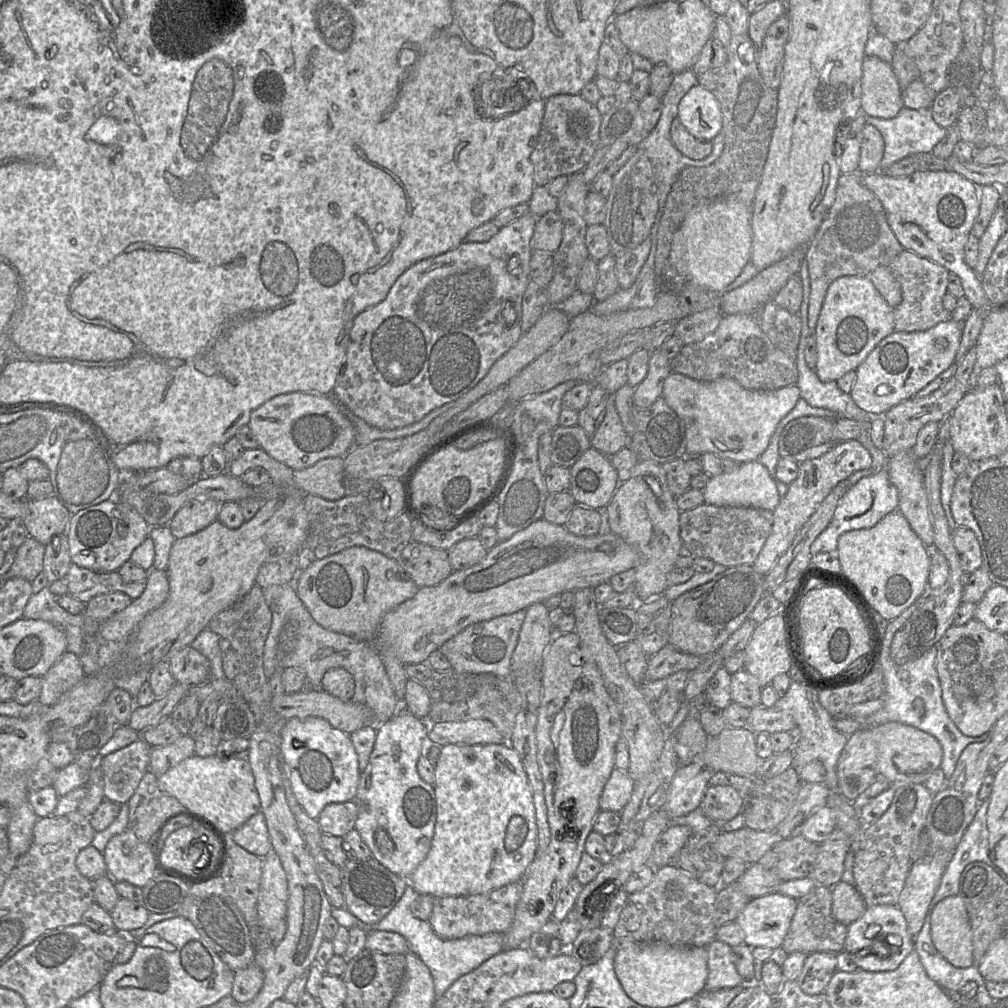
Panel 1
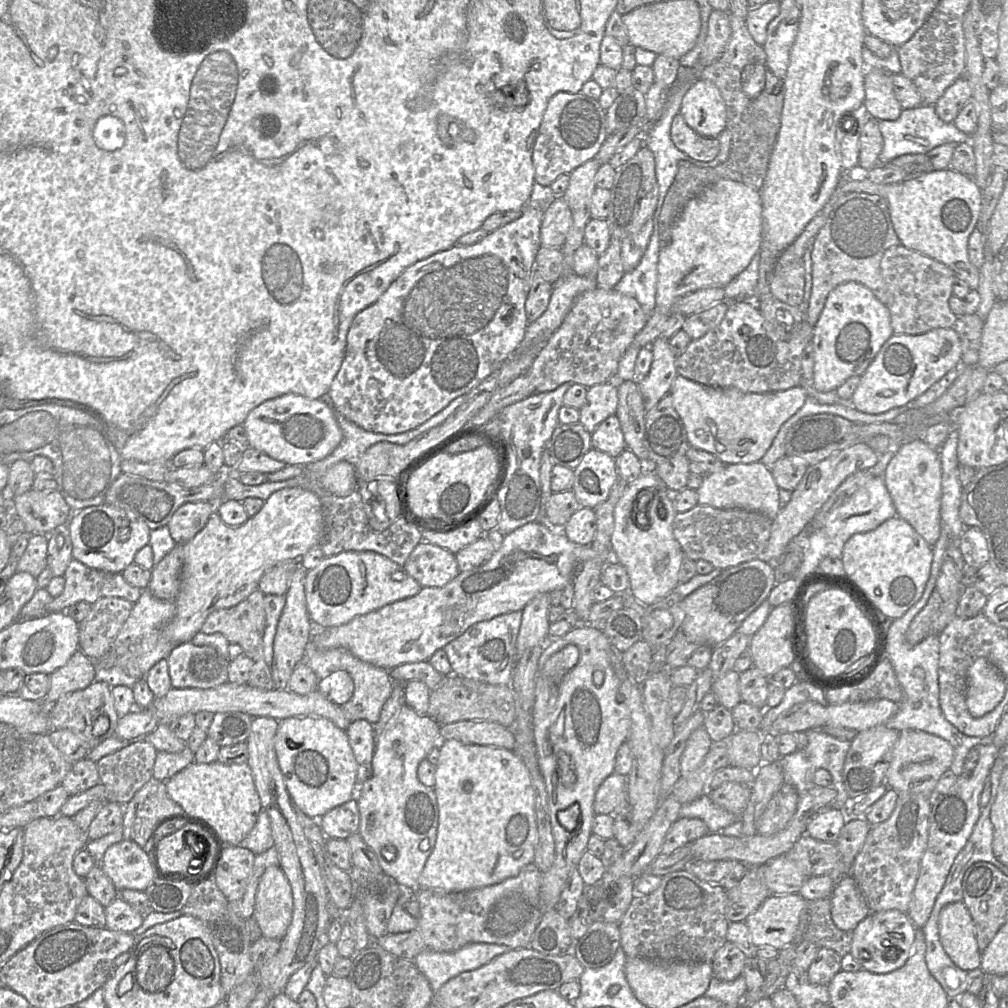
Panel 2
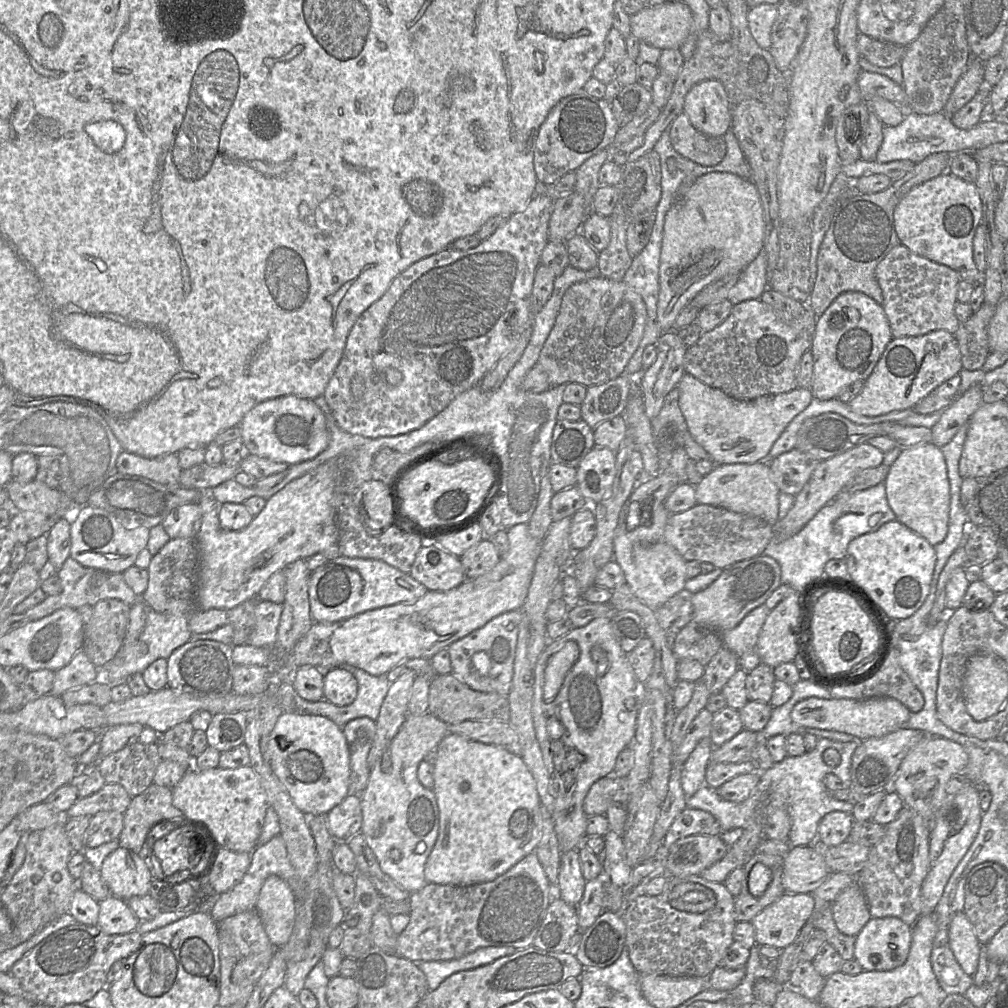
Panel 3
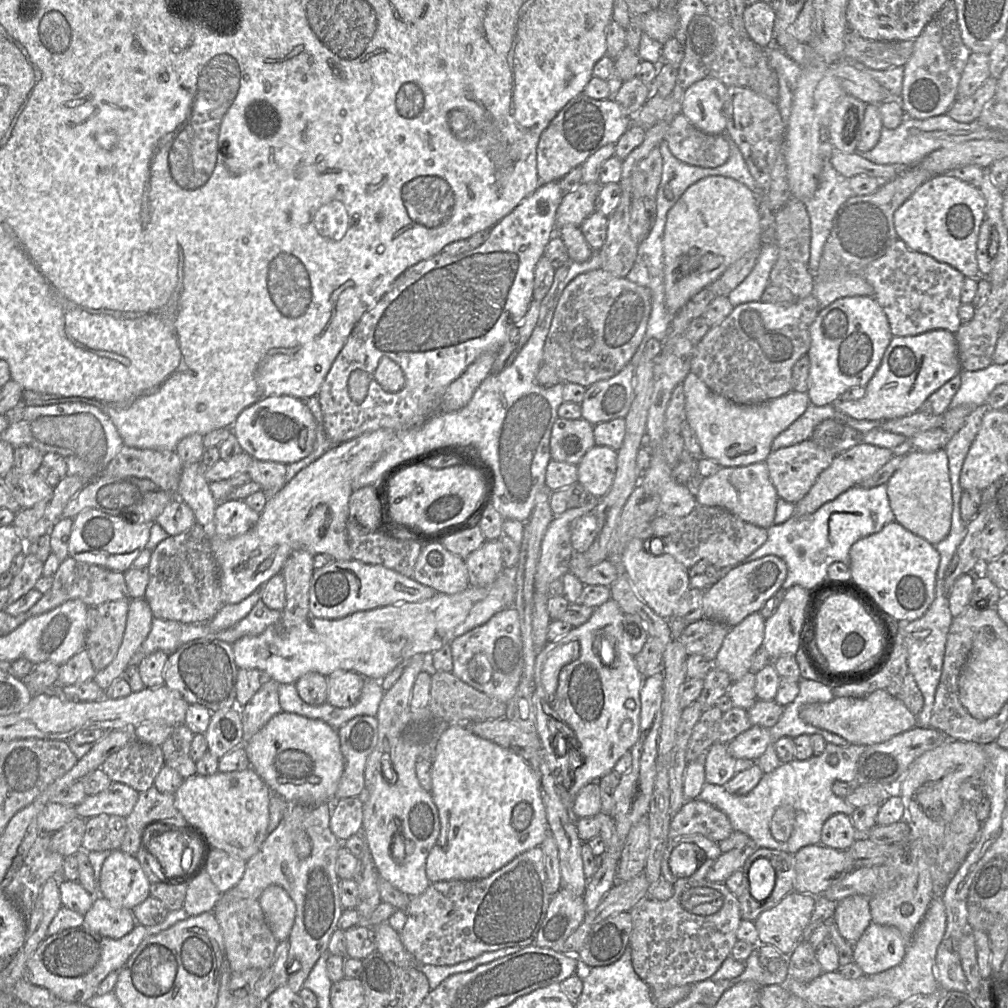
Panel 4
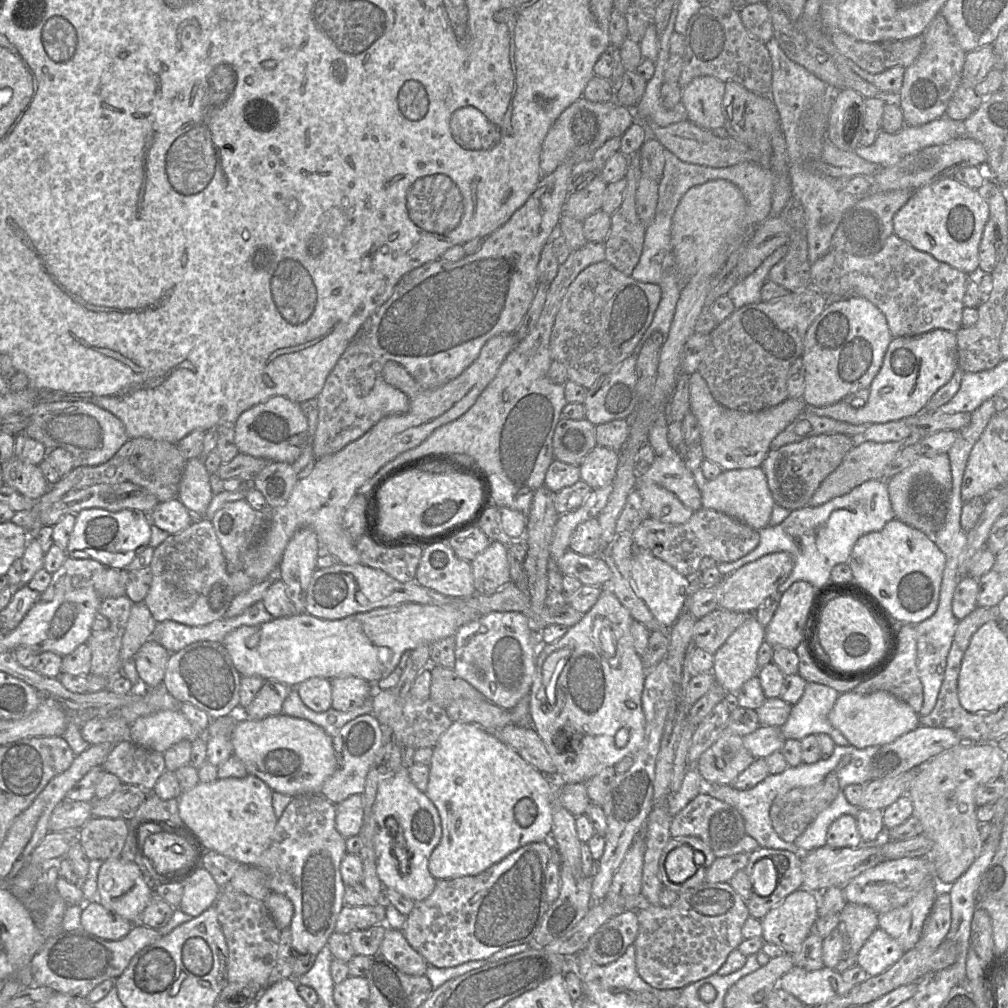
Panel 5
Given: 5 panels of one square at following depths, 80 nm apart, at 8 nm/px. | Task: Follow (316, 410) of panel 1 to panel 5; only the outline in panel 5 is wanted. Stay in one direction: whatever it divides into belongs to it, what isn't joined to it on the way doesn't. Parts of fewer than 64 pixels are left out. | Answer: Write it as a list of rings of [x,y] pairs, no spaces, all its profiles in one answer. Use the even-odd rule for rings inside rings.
[[[273,396],[243,411],[234,424],[235,444],[239,453],[264,458],[271,462],[292,464],[308,441],[308,421],[299,403],[286,397]]]

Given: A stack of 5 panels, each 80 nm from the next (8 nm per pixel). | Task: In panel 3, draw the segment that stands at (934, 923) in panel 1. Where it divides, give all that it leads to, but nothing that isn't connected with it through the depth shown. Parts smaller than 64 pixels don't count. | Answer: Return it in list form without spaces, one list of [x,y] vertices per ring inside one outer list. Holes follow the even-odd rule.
[[[964,912],[954,915],[948,929],[949,945],[962,970],[974,976],[978,968],[982,945],[973,925]]]

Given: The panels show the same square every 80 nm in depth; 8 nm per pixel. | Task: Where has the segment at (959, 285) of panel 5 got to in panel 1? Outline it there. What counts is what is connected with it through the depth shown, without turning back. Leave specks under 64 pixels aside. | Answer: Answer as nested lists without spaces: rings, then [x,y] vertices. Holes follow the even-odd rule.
[[[904,249],[891,262],[891,270],[900,283],[902,291],[902,301],[894,308],[896,332],[924,331],[951,319],[951,313],[943,306],[943,297],[948,292],[950,273],[946,268]]]

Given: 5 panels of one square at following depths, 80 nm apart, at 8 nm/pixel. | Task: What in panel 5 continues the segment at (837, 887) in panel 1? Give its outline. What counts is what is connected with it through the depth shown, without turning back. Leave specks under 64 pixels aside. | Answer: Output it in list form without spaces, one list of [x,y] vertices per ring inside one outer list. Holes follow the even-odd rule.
[[[847,902],[839,914],[841,929],[848,936],[854,954],[858,954],[878,928],[878,914],[866,905]]]

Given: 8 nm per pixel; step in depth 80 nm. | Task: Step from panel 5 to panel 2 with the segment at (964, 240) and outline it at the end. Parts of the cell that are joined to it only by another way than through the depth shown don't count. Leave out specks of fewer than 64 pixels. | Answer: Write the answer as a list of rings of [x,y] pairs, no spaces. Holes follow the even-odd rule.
[[[858,166],[845,171],[850,180],[839,182],[835,193],[825,206],[806,225],[800,236],[778,256],[779,265],[787,266],[804,257],[807,247],[814,243],[819,230],[829,217],[838,194],[865,192],[878,194],[888,201],[890,218],[902,245],[945,264],[956,276],[967,282],[971,290],[977,290],[980,271],[969,260],[968,239],[979,220],[982,190],[977,186],[973,177],[968,177],[948,167],[928,171],[918,176],[908,176],[896,183],[879,184],[864,176],[867,171]]]

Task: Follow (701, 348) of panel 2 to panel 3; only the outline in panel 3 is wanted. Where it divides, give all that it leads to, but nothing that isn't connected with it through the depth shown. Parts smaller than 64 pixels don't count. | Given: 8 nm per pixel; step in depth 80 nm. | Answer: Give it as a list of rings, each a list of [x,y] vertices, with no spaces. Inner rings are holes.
[[[760,299],[742,301],[733,305],[723,323],[703,332],[698,341],[687,349],[685,373],[737,400],[789,392],[797,388],[797,369],[802,355],[812,347],[817,318],[805,306],[800,317],[784,322],[769,304]]]

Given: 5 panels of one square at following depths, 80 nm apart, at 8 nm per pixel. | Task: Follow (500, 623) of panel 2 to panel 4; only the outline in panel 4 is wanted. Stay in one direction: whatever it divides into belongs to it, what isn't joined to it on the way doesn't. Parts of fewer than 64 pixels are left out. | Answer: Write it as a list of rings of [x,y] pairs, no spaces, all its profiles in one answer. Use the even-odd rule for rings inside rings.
[[[515,607],[496,613],[485,624],[455,638],[450,647],[453,661],[452,673],[457,678],[487,696],[506,704],[515,695],[524,666],[519,614]]]

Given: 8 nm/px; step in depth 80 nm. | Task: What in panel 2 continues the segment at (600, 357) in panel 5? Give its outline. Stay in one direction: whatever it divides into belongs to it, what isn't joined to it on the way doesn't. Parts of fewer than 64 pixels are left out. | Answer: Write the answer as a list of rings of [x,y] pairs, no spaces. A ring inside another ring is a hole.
[[[615,289],[585,291],[575,300],[560,327],[547,340],[525,373],[535,392],[555,390],[565,382],[590,388],[613,379],[619,361],[646,325],[649,315],[639,302]]]

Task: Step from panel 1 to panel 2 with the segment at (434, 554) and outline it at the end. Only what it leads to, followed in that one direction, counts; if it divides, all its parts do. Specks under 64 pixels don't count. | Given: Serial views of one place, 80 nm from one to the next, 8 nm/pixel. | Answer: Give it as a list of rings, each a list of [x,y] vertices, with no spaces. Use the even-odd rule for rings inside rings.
[[[420,542],[403,565],[422,588],[443,587],[459,573],[455,554],[428,542]]]

